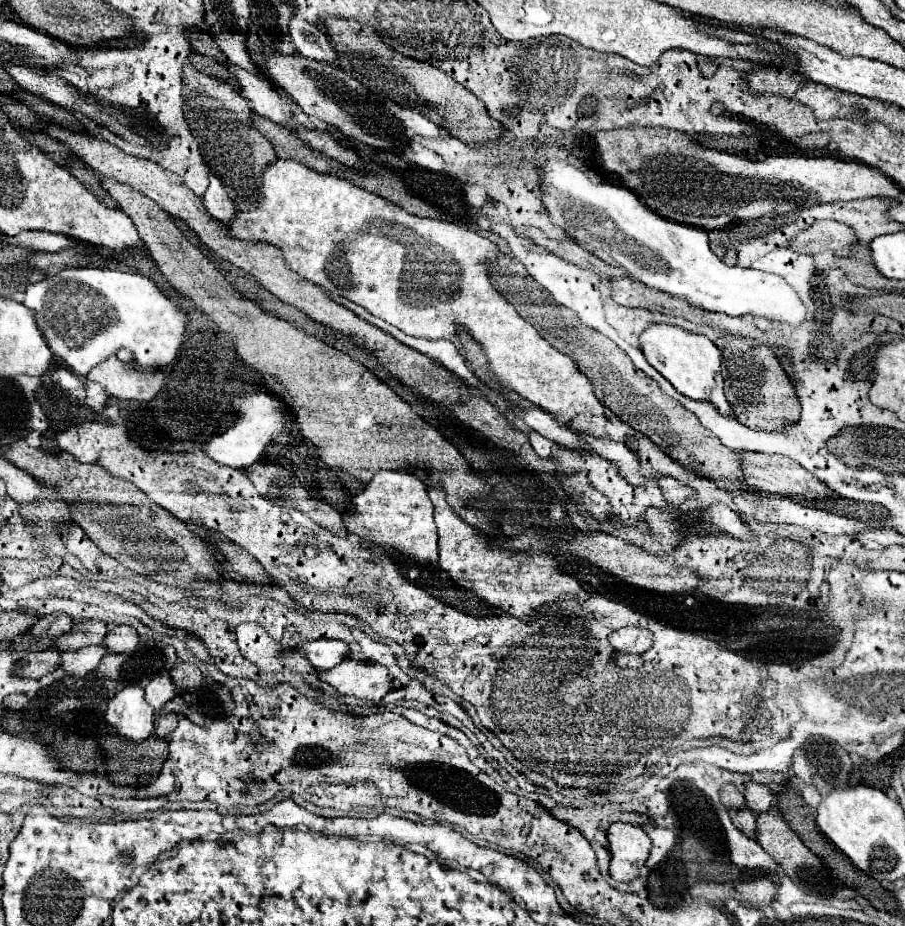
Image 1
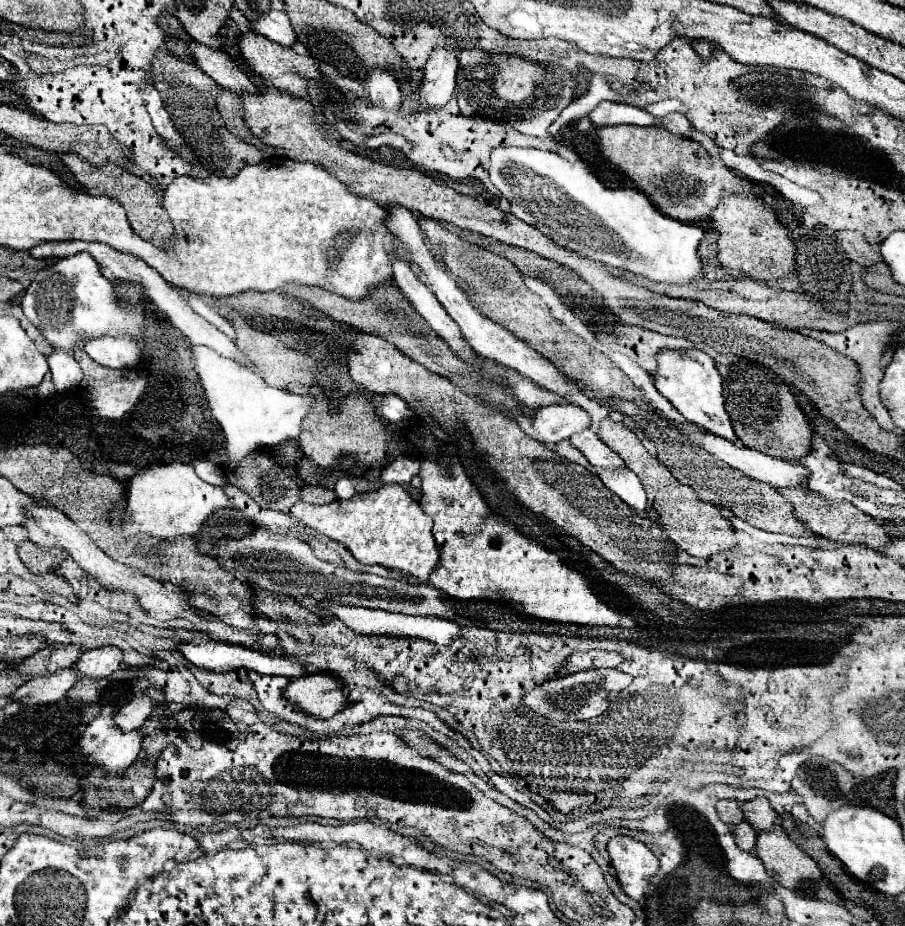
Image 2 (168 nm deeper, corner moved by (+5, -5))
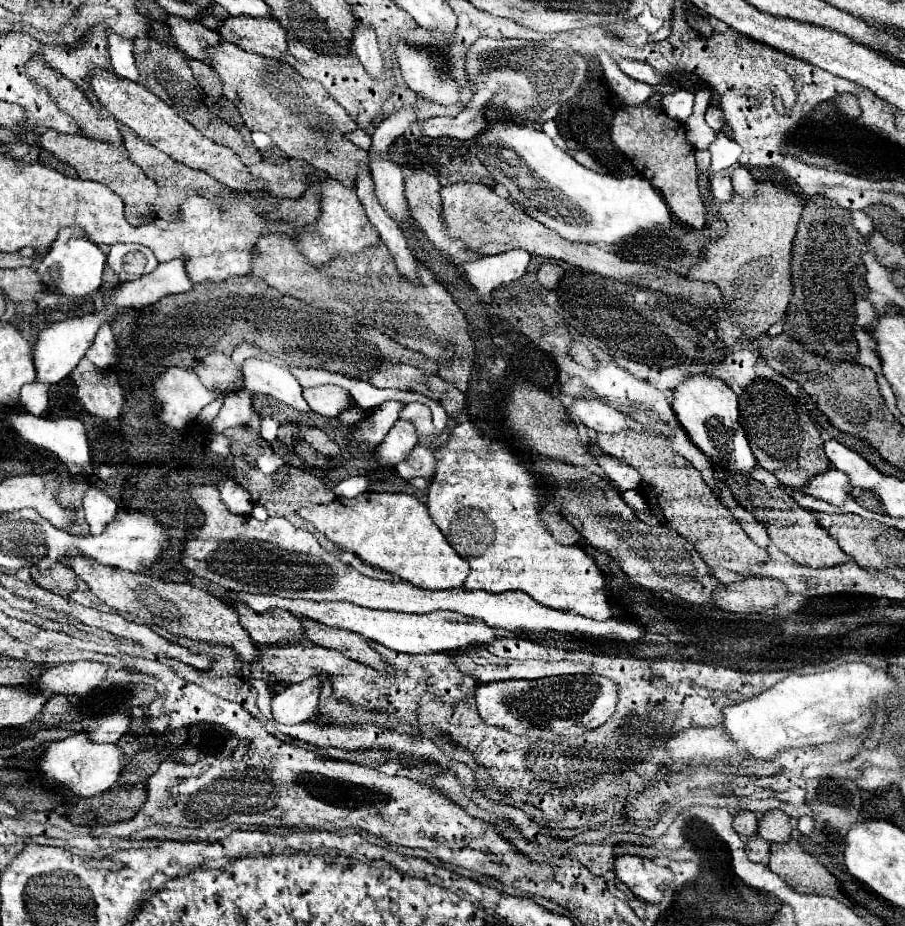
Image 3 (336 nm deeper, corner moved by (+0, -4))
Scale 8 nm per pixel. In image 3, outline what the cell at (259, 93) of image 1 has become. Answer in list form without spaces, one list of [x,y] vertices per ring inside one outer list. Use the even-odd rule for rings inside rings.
[[[169,16],[167,20],[169,30],[171,30],[171,38],[177,44],[179,50],[183,50],[187,56],[203,60],[209,64],[209,60],[205,58],[203,48],[205,46],[215,46],[217,42],[221,42],[221,36],[215,30],[205,28],[201,22],[197,20],[187,20],[181,16]]]

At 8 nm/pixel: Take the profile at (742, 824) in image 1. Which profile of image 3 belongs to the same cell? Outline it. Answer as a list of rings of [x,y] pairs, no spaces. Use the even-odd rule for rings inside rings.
[[[753,836],[753,838],[747,838],[745,842],[745,852],[749,856],[751,862],[757,862],[757,864],[767,864],[769,862],[769,852],[771,852],[771,844],[761,840],[761,836]]]

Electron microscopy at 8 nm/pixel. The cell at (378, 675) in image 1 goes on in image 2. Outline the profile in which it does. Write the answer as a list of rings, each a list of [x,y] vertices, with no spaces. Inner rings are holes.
[[[312,673],[292,679],[284,689],[284,697],[320,719],[330,719],[352,705],[342,683],[330,673]]]

